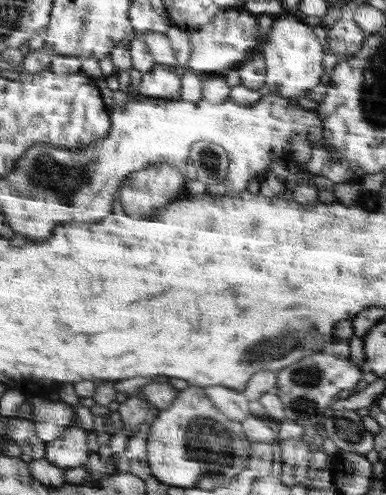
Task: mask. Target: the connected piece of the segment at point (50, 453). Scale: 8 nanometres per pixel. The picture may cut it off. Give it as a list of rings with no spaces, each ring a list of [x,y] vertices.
[[[78,426],[68,427],[62,439],[48,442],[45,449],[45,459],[62,469],[84,467],[88,455],[90,449],[86,443],[86,431]]]

